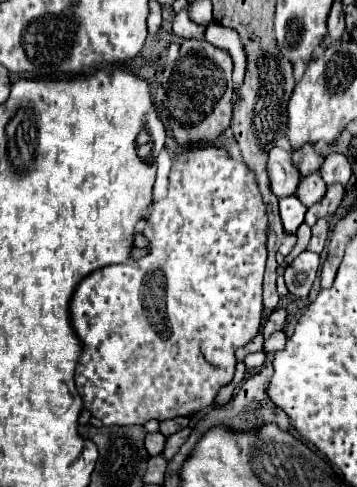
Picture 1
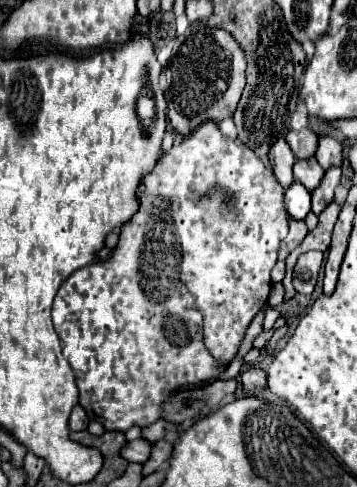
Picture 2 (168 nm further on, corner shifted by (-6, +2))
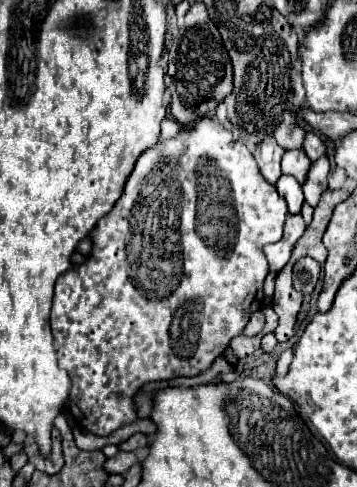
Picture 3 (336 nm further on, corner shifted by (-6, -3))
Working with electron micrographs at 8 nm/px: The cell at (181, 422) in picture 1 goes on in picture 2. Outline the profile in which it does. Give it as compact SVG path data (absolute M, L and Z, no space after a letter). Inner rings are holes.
M158 419L156 423L152 423L152 425L144 427L144 429L142 429L142 439L150 441L150 443L160 441L160 439L164 437L164 433L166 433L166 425L168 425L168 423L166 423L164 419Z

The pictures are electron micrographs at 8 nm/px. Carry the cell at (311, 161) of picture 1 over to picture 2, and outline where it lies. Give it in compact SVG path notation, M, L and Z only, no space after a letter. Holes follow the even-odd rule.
M304 127L300 131L290 129L290 133L286 133L286 141L298 159L308 159L316 153L318 135L310 127Z

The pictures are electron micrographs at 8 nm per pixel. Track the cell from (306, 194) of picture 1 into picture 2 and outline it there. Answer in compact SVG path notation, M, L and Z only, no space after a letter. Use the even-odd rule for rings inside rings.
M316 157L298 159L294 163L294 179L300 181L308 191L314 191L324 177L324 169L318 165Z

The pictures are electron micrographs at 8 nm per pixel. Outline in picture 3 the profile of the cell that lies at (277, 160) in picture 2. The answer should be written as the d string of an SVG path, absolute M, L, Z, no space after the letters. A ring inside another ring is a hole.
M266 138L266 142L262 142L256 152L254 152L254 158L258 162L258 168L262 172L262 176L270 182L270 184L276 184L278 178L282 176L282 170L280 170L280 162L282 162L282 156L284 156L286 150L282 150L282 146L278 146L278 142L274 138Z

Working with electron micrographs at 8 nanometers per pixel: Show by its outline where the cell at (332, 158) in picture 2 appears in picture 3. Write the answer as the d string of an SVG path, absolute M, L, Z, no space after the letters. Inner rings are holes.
M308 132L306 134L306 142L304 142L304 152L314 162L320 156L326 156L326 146L324 146L324 142L314 132Z

